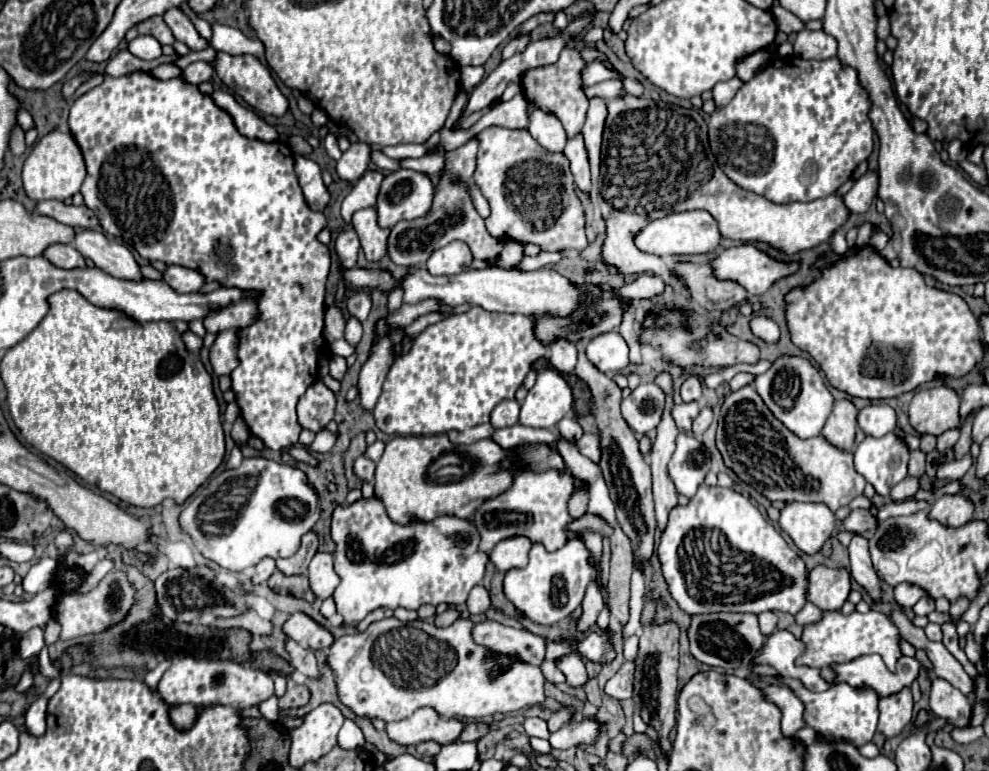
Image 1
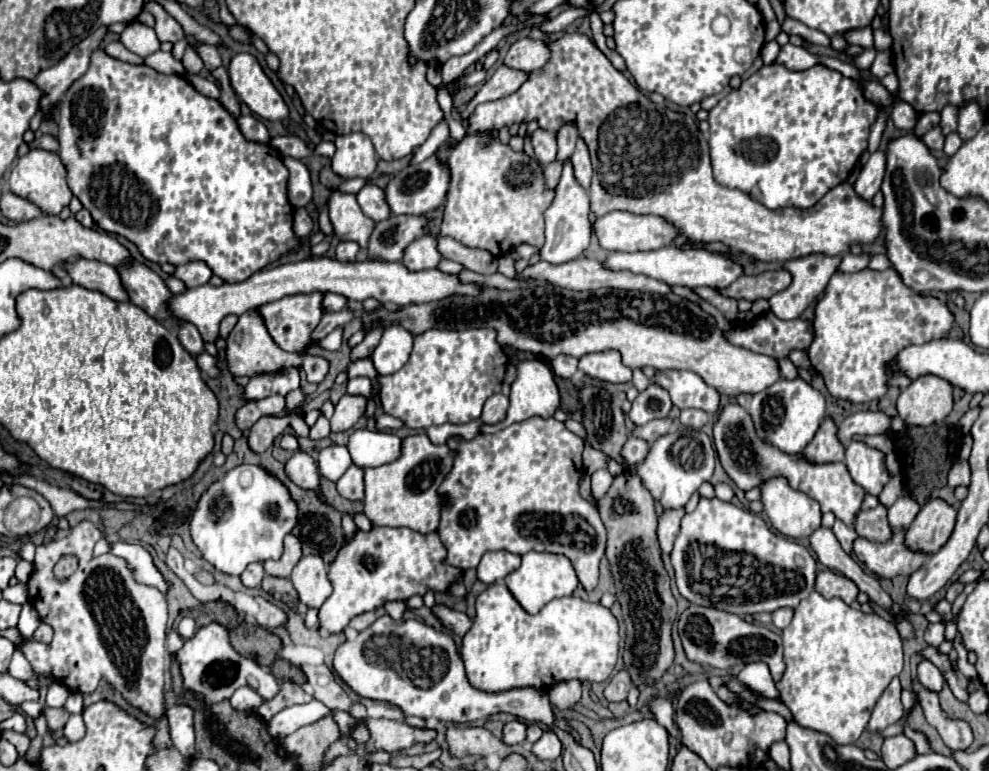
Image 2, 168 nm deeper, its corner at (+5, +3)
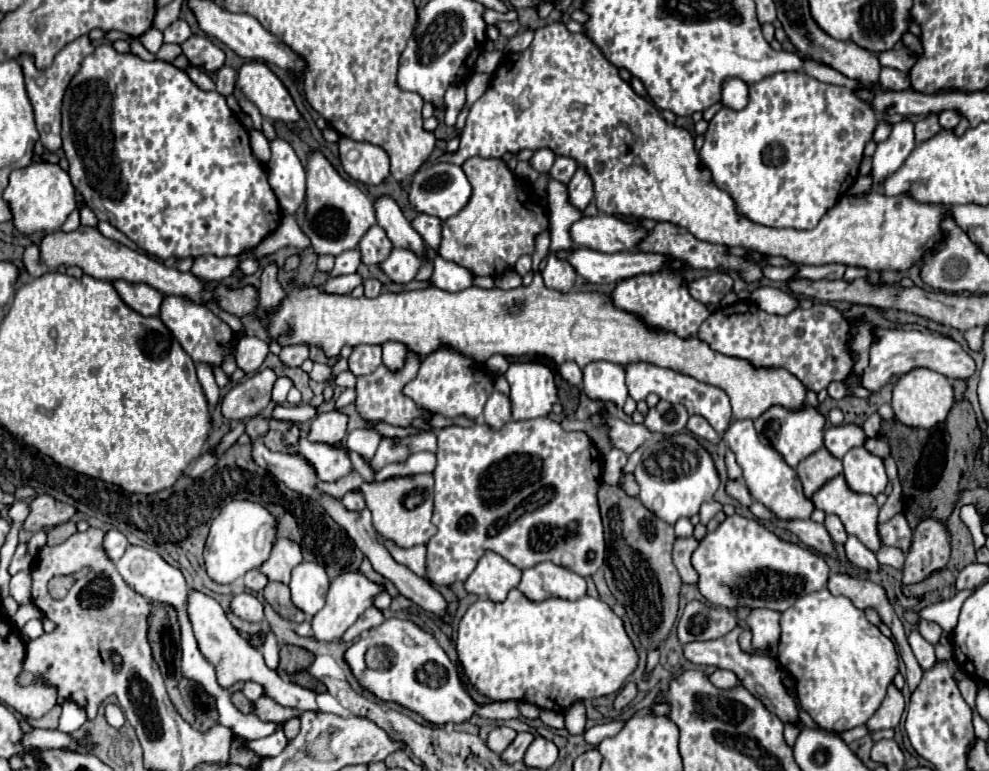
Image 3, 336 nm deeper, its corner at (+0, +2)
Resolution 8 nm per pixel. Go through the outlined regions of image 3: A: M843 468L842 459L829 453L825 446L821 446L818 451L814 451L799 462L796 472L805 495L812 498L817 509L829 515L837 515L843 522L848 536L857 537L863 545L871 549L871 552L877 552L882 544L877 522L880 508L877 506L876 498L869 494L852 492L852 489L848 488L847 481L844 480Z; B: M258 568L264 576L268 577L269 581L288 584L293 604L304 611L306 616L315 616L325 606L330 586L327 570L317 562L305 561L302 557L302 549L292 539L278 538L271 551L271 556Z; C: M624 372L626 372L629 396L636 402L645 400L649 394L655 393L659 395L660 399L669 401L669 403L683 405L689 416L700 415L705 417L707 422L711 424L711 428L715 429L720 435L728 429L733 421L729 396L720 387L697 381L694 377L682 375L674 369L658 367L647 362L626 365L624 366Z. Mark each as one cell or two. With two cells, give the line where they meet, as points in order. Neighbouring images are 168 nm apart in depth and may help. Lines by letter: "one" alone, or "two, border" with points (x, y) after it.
A: two, border (841, 474), (832, 476), (812, 497)
B: two, border (303, 560), (291, 570), (290, 581), (287, 583)
C: one

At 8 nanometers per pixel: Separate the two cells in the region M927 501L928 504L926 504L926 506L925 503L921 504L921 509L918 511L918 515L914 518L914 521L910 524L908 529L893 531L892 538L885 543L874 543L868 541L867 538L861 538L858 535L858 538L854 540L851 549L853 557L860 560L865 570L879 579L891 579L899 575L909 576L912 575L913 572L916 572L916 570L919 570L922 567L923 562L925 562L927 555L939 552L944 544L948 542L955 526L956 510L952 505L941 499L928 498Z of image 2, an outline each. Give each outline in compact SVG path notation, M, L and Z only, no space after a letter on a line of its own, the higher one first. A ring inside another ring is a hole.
M928 498L918 515L905 529L904 544L912 552L931 555L939 552L948 542L955 526L955 508L941 499Z
M905 530L893 531L890 540L887 540L885 543L874 543L868 541L867 538L861 538L858 535L858 538L854 540L852 545L852 555L855 559L862 562L865 570L879 579L891 579L899 575L912 575L913 572L916 572L916 570L919 570L922 567L923 562L925 562L925 559L927 558L927 554L909 550L909 548L906 547L906 544L904 544L904 537Z

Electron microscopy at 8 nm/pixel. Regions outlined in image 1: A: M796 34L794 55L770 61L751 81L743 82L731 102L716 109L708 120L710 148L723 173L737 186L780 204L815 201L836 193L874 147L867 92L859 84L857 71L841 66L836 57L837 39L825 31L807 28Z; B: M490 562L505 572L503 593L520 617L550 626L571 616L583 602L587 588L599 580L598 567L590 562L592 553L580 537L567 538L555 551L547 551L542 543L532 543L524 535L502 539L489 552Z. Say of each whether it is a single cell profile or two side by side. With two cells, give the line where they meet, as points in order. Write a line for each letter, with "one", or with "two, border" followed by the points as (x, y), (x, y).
A: two, border (794, 54), (796, 53), (808, 59), (823, 59), (835, 56)
B: two, border (534, 543), (528, 551), (526, 565), (511, 567), (505, 572)

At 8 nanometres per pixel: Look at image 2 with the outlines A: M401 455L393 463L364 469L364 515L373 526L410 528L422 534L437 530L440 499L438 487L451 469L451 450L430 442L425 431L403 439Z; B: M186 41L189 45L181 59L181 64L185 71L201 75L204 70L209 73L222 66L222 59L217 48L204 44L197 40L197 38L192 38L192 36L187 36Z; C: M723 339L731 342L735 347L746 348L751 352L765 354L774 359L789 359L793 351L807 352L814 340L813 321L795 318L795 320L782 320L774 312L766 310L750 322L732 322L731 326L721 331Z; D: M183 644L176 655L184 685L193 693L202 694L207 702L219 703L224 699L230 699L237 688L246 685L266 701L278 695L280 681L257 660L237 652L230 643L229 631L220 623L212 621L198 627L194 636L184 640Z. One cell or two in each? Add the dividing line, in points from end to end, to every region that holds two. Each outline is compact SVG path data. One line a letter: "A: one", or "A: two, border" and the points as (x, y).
A: one
B: two, border (189, 45), (193, 44), (196, 47), (197, 54), (201, 58), (205, 69)
C: one
D: one

